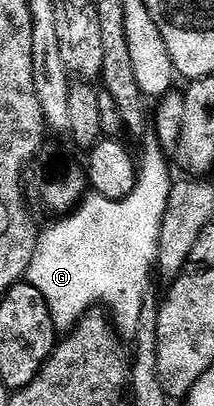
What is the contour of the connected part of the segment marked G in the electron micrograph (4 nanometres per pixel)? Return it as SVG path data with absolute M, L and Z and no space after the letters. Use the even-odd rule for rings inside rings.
M152 131L146 132L143 138L143 144L146 145L145 154L139 157L139 168L137 170L137 193L143 195L145 193L145 209L125 209L129 207L119 207L119 203L115 199L103 199L103 195L93 193L86 196L72 211L64 214L49 230L40 234L37 242L37 250L31 259L31 267L27 274L28 284L34 285L39 291L39 295L43 295L43 299L47 299L47 307L51 311L51 319L62 330L69 330L76 325L77 320L82 317L85 312L88 312L92 307L98 306L103 301L107 306L108 312L111 314L111 320L118 333L122 338L132 339L137 336L137 328L139 327L139 314L143 311L143 299L150 296L151 289L149 289L149 280L152 279L153 273L155 277L155 266L157 263L157 252L159 251L159 231L163 223L163 215L167 211L167 199L173 190L173 183L175 180L174 174L169 174L169 165L167 162L167 155L161 149L160 143L157 141L157 136Z

